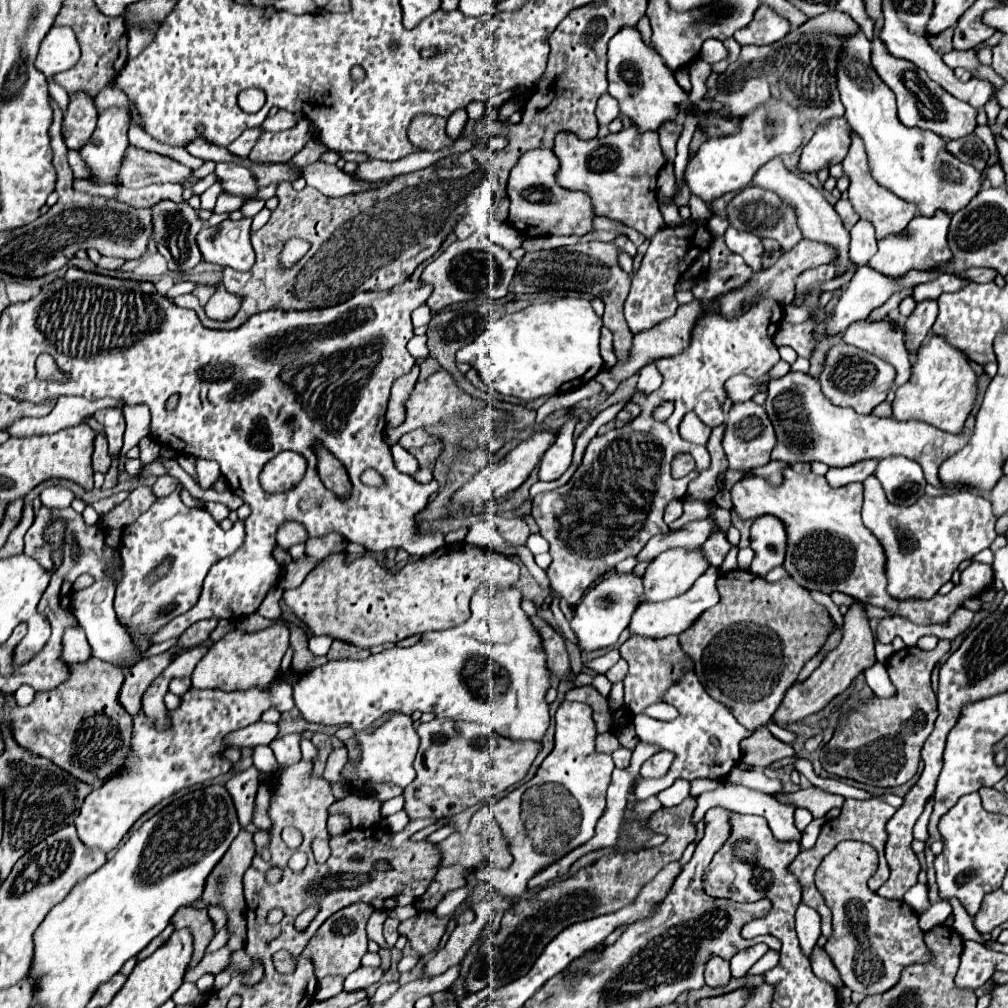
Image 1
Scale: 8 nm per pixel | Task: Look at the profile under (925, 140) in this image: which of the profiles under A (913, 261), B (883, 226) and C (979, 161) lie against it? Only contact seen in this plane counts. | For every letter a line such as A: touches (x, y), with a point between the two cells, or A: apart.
A: touches (934, 214)
B: touches (877, 181)
C: touches (959, 159)

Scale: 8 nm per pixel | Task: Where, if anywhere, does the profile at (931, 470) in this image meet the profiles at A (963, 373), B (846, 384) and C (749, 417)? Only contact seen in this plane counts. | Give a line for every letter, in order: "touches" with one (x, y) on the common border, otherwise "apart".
A: touches (932, 424)
B: touches (852, 408)
C: touches (773, 431)

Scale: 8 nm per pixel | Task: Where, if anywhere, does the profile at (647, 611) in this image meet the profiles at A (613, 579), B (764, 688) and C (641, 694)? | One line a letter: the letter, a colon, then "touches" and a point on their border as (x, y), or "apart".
A: touches (634, 613)
B: touches (704, 610)
C: touches (652, 638)

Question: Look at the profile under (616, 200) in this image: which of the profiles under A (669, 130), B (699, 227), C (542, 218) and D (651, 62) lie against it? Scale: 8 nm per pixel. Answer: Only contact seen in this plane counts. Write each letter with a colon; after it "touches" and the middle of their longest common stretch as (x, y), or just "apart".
A: touches (661, 148)
B: touches (657, 231)
C: touches (570, 188)
D: touches (640, 132)

